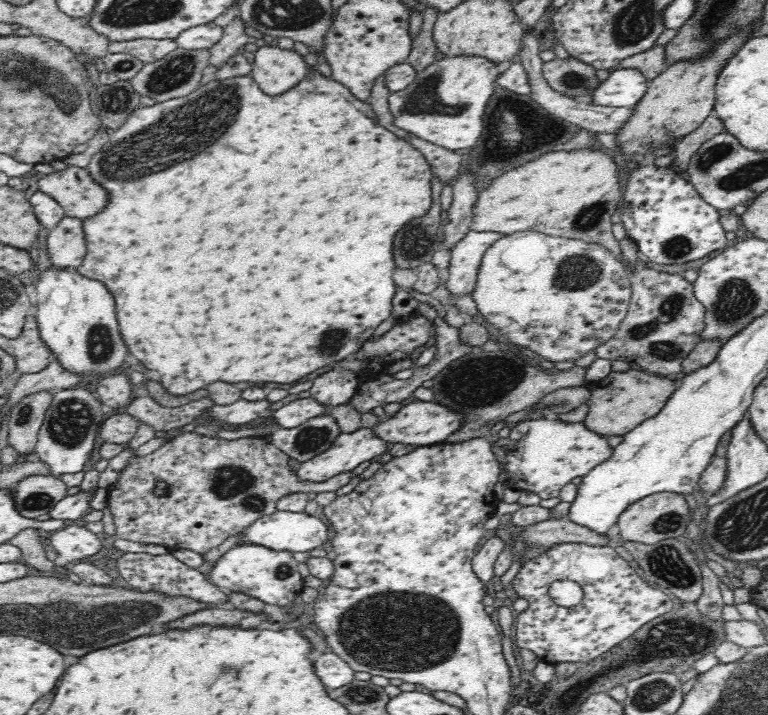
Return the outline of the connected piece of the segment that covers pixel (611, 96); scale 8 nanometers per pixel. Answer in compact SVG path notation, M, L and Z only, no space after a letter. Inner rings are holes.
M613 68L609 77L602 81L598 88L591 94L589 99L598 106L615 106L616 108L626 107L633 108L635 104L644 96L647 91L650 80L634 68Z

